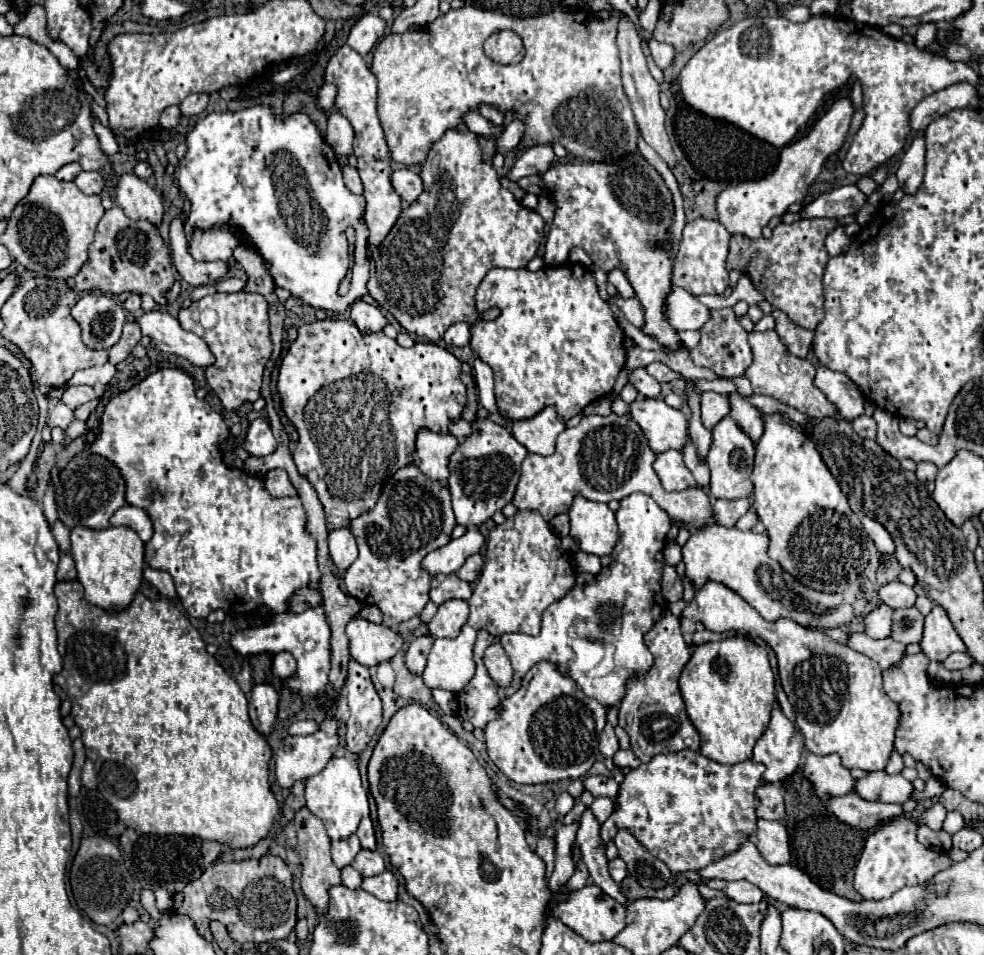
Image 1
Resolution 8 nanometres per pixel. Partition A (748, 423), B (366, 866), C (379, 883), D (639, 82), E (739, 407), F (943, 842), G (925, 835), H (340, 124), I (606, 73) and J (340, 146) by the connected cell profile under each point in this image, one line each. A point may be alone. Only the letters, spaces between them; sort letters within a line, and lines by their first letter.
A E
B
C
D
F G
H J
I

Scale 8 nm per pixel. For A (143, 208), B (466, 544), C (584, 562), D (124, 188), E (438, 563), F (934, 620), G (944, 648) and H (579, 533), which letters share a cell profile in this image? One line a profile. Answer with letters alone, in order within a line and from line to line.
A D
B E
C
F G
H

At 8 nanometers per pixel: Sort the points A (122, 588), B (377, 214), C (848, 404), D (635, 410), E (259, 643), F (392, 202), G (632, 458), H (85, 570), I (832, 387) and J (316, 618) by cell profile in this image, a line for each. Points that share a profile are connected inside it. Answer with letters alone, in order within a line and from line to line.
A H
B F
C I
D
E J
G

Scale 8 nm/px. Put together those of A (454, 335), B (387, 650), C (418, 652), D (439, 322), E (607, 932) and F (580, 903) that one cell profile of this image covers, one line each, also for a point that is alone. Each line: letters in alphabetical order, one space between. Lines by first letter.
A
B
C
D
E F

